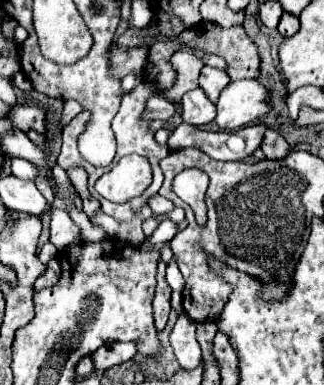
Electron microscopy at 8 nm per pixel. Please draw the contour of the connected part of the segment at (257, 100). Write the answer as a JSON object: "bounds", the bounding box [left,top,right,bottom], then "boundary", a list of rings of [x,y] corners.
{"bounds":[216,79,268,131],"boundary":[[[256,79],[228,83],[216,101],[216,123],[224,131],[240,129],[268,113],[268,91]]]}

